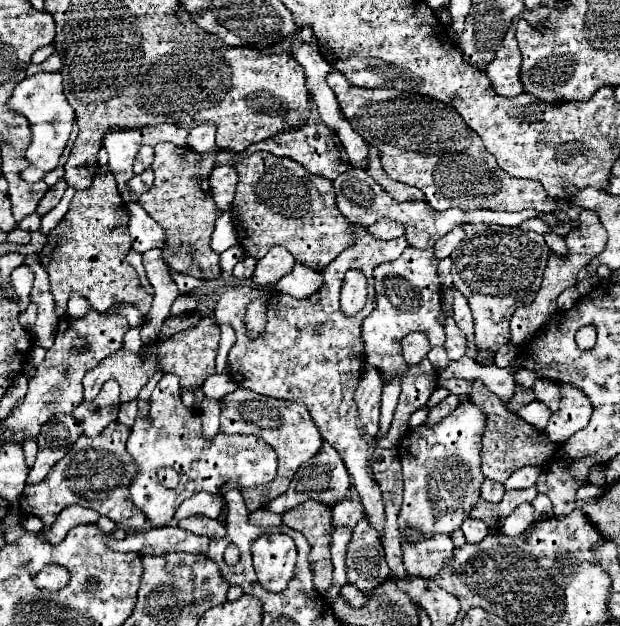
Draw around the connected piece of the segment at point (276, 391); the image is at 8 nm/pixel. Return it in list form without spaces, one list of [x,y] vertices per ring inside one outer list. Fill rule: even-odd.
[[[352,224],[350,230],[356,242],[348,250],[340,252],[336,260],[332,260],[324,268],[324,284],[310,298],[292,298],[284,292],[276,292],[274,286],[234,286],[220,296],[212,314],[218,326],[230,324],[236,332],[236,344],[230,348],[226,362],[232,380],[240,388],[248,388],[264,396],[306,404],[324,440],[330,442],[344,460],[354,488],[360,494],[364,514],[368,516],[370,524],[382,534],[384,504],[378,484],[370,474],[368,442],[356,424],[358,410],[354,402],[354,390],[358,386],[360,370],[364,370],[366,360],[362,320],[374,310],[374,268],[382,262],[396,260],[408,246],[408,242],[404,236],[394,240],[374,238],[364,226],[356,224]],[[350,268],[362,270],[368,278],[368,302],[356,316],[346,318],[340,312],[340,286],[344,280],[344,272]],[[254,298],[266,302],[266,330],[260,334],[260,338],[246,336],[246,308]]]

